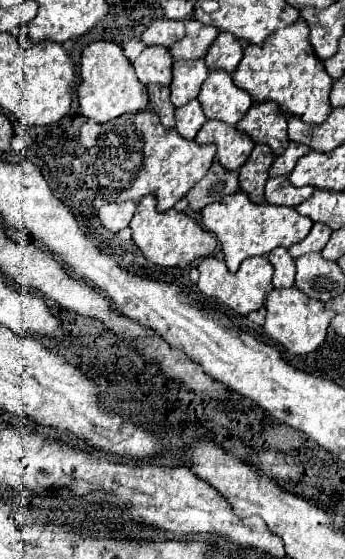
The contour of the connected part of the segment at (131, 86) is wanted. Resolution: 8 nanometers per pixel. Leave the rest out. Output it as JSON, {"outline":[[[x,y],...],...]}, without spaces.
{"outline":[[[96,41],[84,47],[80,59],[80,85],[76,93],[80,99],[80,113],[98,123],[106,123],[124,113],[142,111],[148,105],[146,87],[138,81],[122,47],[114,41]]]}

